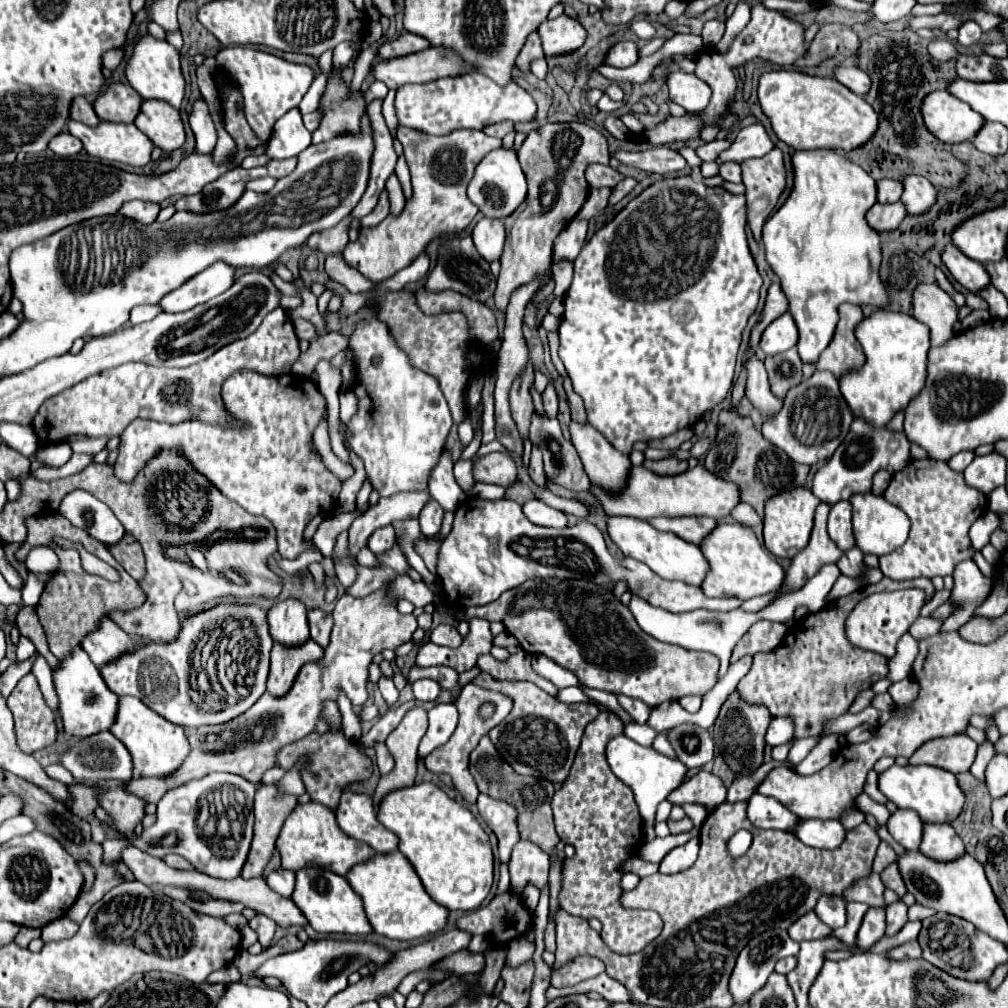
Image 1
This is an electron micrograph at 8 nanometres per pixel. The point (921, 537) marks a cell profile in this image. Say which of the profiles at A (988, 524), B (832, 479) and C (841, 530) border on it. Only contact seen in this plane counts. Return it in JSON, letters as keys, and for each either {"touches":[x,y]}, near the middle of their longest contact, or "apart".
{"A":{"touches":[970,528]},"B":{"touches":[902,468]},"C":"apart"}

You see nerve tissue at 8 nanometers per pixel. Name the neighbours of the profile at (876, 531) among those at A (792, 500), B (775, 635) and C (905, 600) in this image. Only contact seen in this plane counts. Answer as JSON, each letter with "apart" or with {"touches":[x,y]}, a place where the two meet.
{"A":"apart","B":"apart","C":"apart"}

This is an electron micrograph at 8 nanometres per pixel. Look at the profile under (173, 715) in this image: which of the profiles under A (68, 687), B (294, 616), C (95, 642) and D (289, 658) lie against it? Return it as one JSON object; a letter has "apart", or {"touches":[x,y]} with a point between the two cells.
{"A":{"touches":[107,685]},"B":{"touches":[268,629]},"C":{"touches":[121,655]},"D":{"touches":[269,666]}}

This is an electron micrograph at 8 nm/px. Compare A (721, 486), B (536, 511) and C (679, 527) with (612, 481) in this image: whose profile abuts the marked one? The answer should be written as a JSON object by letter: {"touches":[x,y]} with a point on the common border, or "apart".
{"A":{"touches":[615,491]},"B":"apart","C":"apart"}

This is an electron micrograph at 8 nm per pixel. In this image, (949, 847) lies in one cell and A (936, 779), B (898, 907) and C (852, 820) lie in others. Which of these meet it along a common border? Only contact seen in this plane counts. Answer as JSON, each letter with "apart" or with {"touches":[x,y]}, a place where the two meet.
{"A":{"touches":[937,823]},"B":"apart","C":"apart"}

